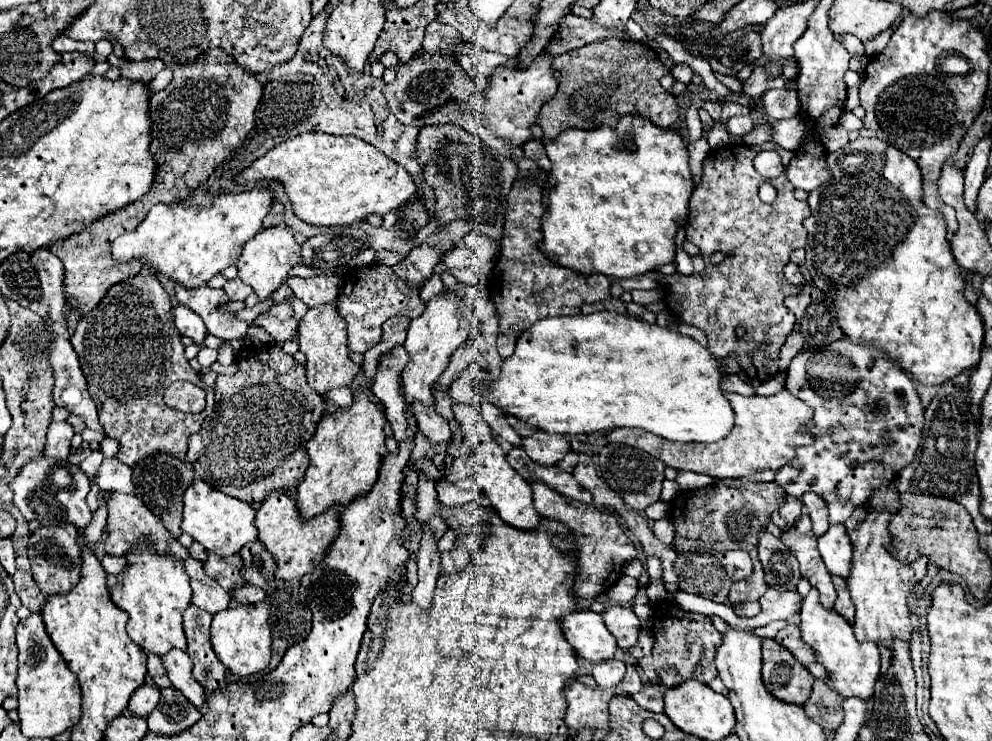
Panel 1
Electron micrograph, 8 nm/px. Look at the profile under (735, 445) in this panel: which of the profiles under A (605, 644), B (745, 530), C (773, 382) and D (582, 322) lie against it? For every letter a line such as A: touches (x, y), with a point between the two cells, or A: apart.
A: apart
B: touches (726, 479)
C: touches (771, 394)
D: touches (680, 441)

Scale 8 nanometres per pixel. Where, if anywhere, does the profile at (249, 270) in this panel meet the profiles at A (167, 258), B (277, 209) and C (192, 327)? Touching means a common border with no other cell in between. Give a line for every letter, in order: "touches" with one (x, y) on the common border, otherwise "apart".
A: touches (246, 243)
B: touches (272, 225)
C: apart

